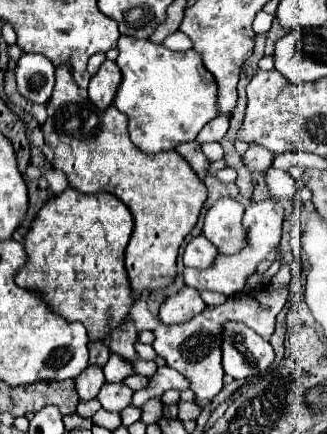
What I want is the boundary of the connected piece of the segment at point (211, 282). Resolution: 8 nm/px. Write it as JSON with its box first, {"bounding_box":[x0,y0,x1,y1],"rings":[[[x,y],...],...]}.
{"bounding_box":[183,199,283,297],"rings":[[[265,199],[265,201],[251,201],[249,207],[245,209],[245,215],[243,215],[243,223],[245,223],[245,229],[249,231],[247,235],[247,247],[237,253],[237,255],[231,255],[231,257],[225,257],[225,255],[219,255],[217,257],[217,263],[209,269],[185,269],[183,277],[185,277],[185,283],[189,287],[195,287],[199,291],[203,289],[209,289],[209,291],[219,291],[227,297],[231,295],[237,295],[245,289],[245,281],[249,275],[255,273],[257,265],[269,255],[271,249],[275,249],[279,245],[279,239],[281,239],[281,227],[283,227],[283,213],[281,211],[275,211],[275,201],[273,199]]]}

